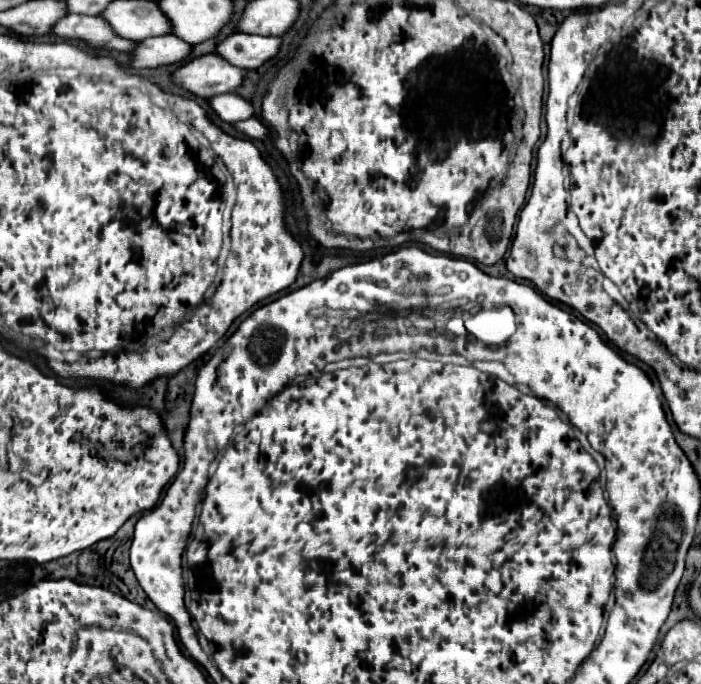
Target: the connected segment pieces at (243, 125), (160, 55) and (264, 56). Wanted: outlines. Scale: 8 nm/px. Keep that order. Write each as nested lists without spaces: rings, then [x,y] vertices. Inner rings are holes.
[[[248,118],[248,120],[244,120],[244,122],[236,122],[234,126],[236,126],[236,130],[238,130],[238,132],[246,134],[248,138],[266,140],[266,138],[270,136],[268,126],[264,126],[264,124],[262,124],[260,120],[256,120],[256,118]]]
[[[158,36],[138,42],[138,48],[132,52],[132,68],[156,68],[164,64],[184,62],[192,54],[192,44],[184,42],[178,36]]]
[[[232,34],[222,44],[218,44],[216,54],[224,56],[242,68],[260,68],[264,62],[280,52],[280,36],[258,36],[258,34]]]

